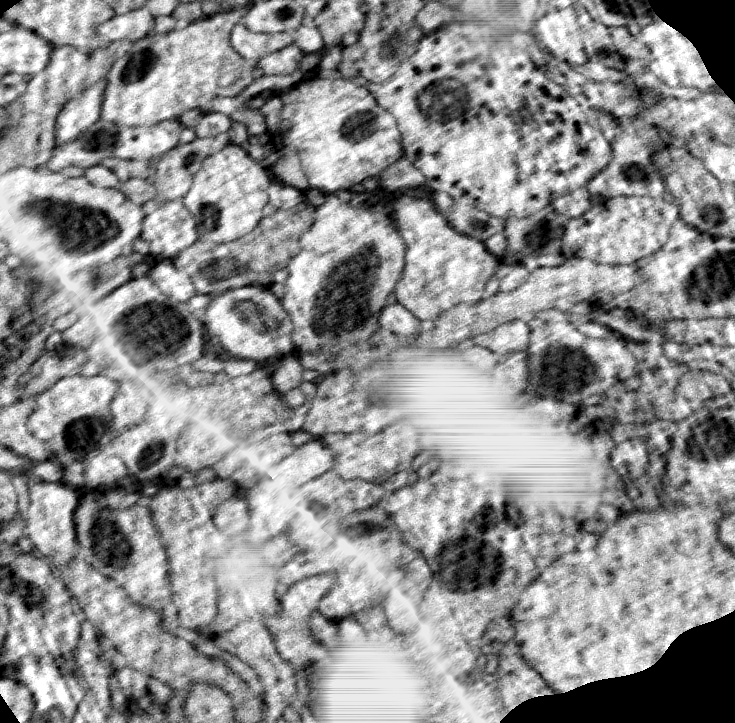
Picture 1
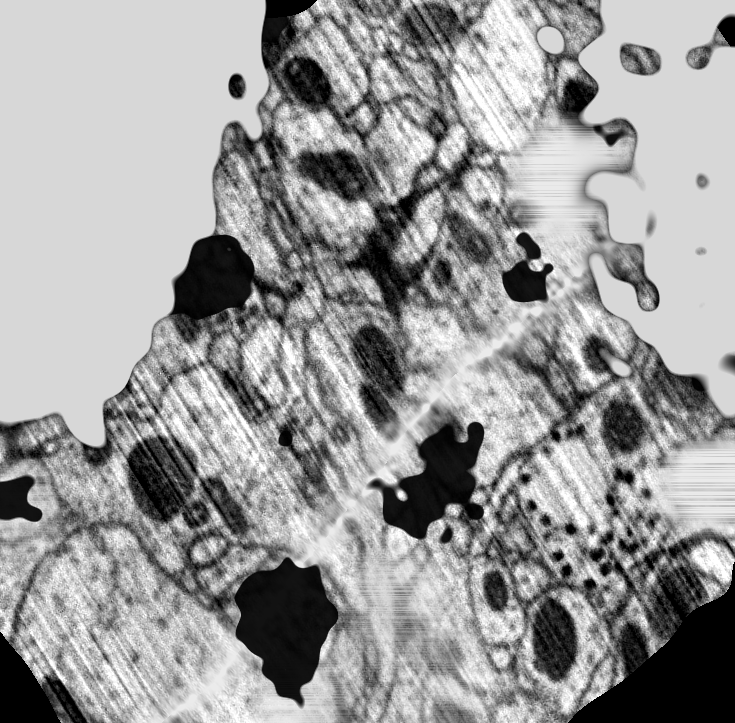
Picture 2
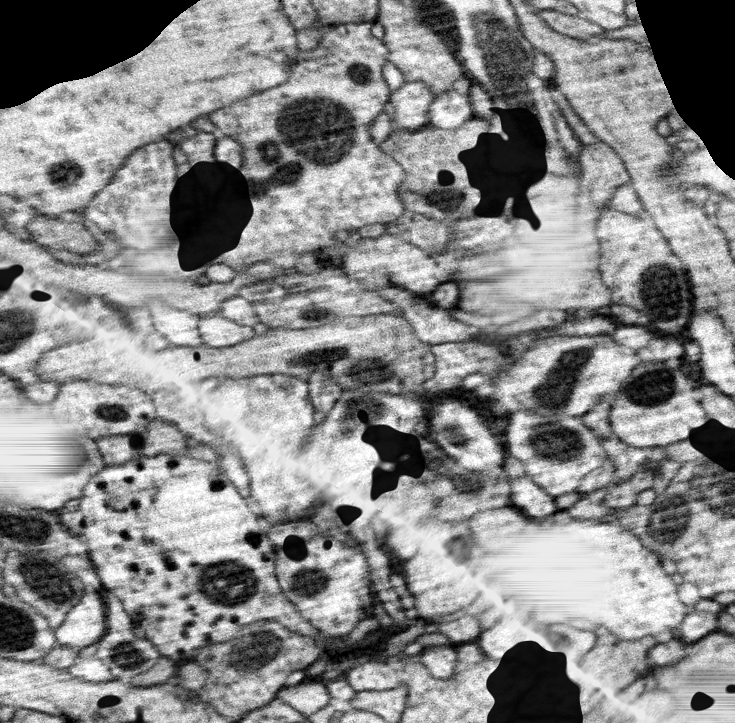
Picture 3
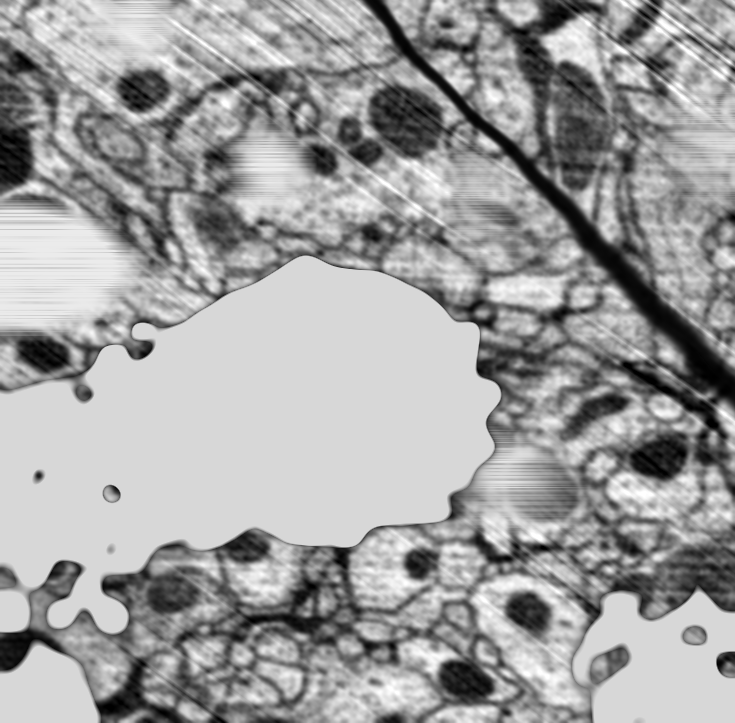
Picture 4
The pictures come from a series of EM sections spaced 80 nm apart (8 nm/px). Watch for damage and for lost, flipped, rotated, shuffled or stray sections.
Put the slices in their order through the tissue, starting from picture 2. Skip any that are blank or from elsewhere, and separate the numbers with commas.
2, 3, 4, 1

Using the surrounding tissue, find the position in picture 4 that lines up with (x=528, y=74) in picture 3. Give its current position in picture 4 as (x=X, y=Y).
(x=597, y=151)

